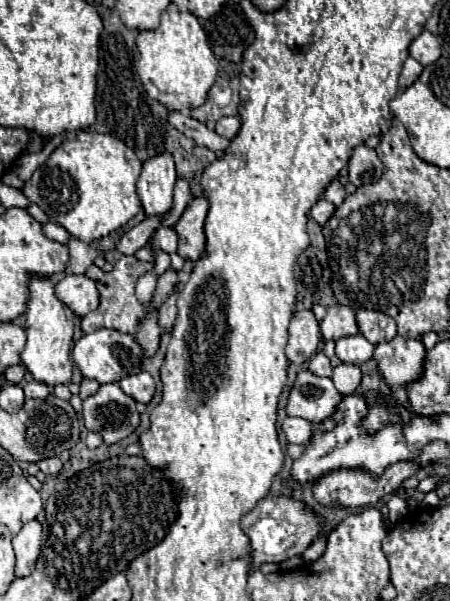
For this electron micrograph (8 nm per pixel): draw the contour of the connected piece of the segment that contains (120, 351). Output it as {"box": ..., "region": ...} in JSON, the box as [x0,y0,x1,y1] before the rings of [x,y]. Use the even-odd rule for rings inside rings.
{"box":[72,327,146,383],"region":[[[106,327],[98,329],[90,335],[84,335],[74,345],[72,357],[74,357],[76,365],[80,367],[82,375],[88,379],[96,379],[98,383],[116,383],[122,377],[128,377],[128,375],[142,371],[142,365],[146,363],[146,353],[132,335],[120,333],[116,329],[106,329]]]}

